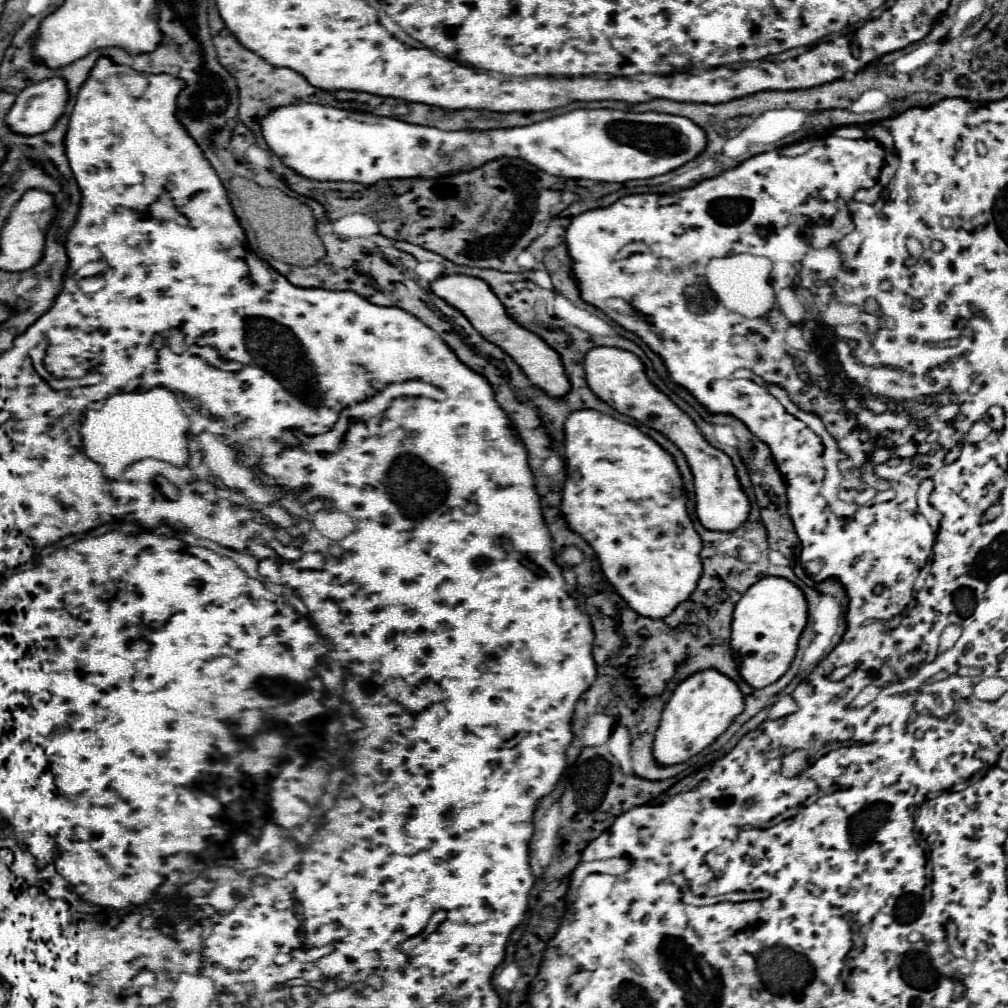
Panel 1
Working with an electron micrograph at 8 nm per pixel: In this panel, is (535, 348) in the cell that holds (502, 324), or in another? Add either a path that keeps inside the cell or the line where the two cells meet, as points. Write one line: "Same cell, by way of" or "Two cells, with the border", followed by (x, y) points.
Same cell, by way of (517, 335)

